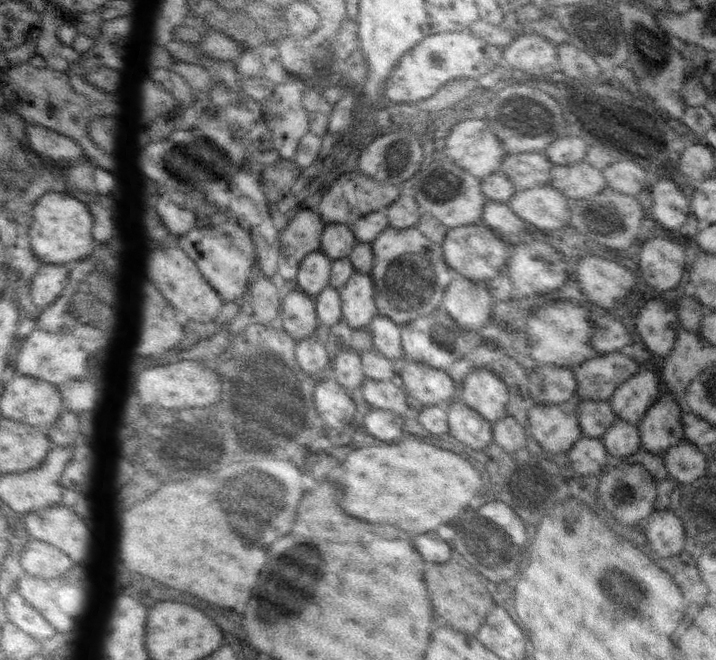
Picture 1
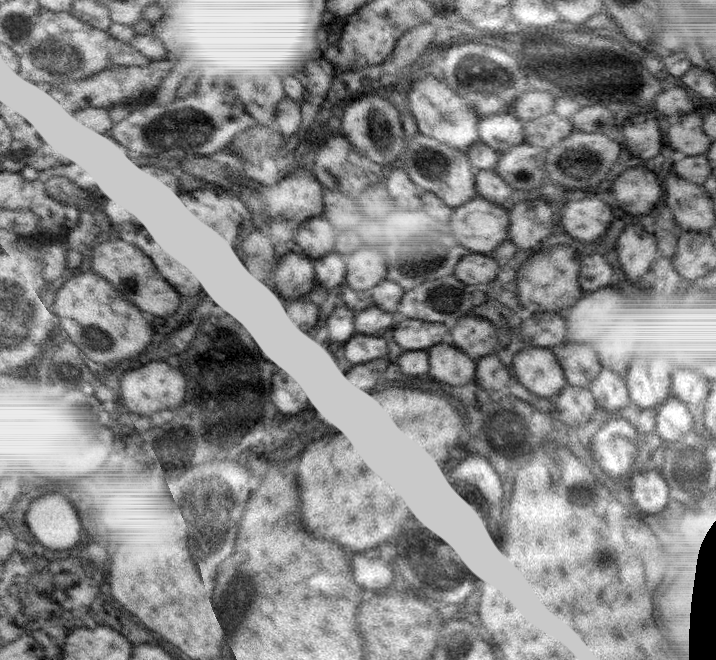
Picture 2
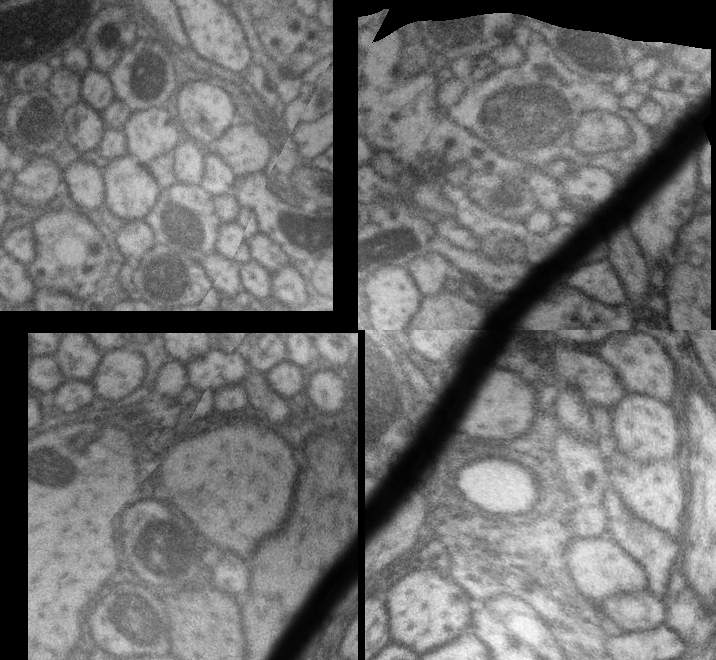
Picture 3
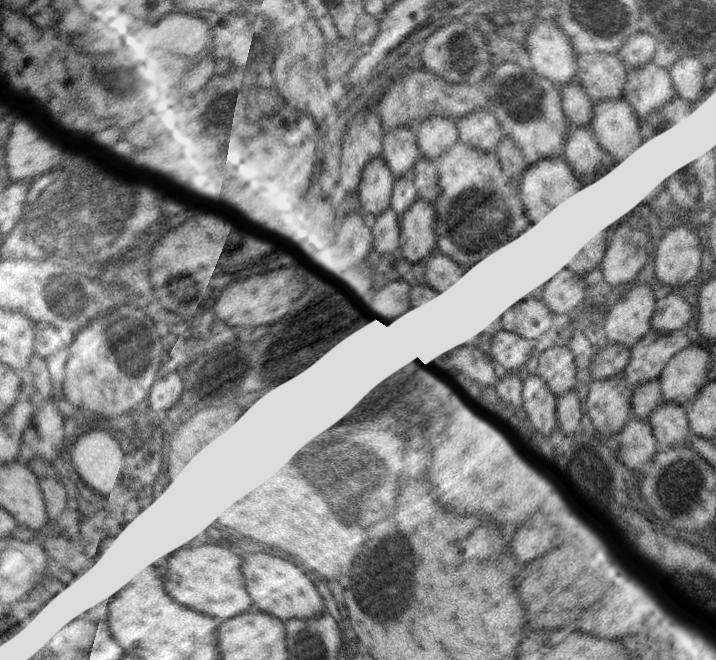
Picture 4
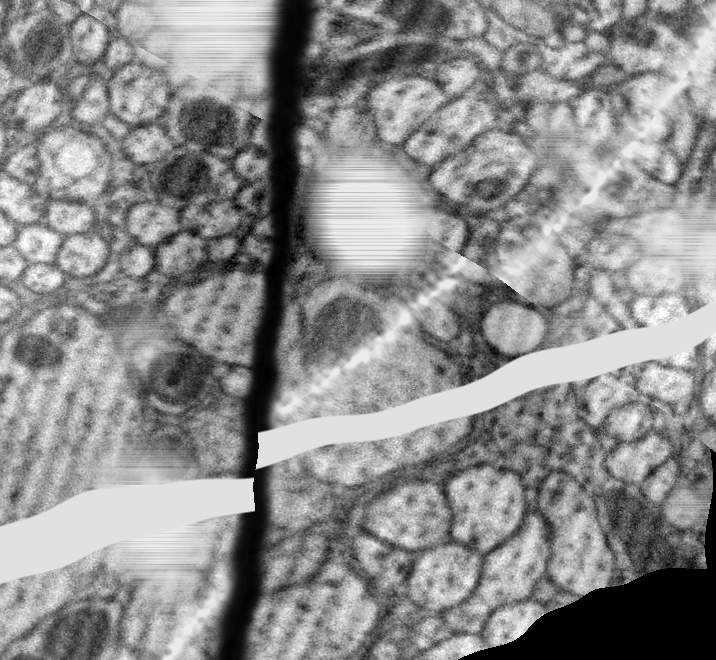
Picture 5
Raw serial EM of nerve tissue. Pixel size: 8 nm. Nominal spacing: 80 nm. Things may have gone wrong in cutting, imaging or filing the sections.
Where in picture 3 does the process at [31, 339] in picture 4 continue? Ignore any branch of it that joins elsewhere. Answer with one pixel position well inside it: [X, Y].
[641, 428]

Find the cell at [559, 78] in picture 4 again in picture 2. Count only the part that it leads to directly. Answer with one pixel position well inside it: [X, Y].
[440, 113]

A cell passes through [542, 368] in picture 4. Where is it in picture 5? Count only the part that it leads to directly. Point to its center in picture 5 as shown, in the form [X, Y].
[150, 223]

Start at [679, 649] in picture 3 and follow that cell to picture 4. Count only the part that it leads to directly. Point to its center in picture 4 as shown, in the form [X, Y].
[9, 569]

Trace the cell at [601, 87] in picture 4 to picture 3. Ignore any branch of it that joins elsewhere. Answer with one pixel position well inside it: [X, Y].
[96, 89]

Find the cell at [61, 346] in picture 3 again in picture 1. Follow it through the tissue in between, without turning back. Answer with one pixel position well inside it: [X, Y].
[596, 419]

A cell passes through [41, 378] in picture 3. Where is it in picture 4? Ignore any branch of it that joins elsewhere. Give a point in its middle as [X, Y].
[670, 425]

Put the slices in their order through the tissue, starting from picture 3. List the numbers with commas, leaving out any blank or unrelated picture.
3, 5, 2, 1, 4

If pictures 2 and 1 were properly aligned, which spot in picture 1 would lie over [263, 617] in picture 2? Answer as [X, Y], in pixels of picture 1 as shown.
[327, 585]

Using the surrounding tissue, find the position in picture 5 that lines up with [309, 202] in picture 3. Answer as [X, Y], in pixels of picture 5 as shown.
[320, 46]

